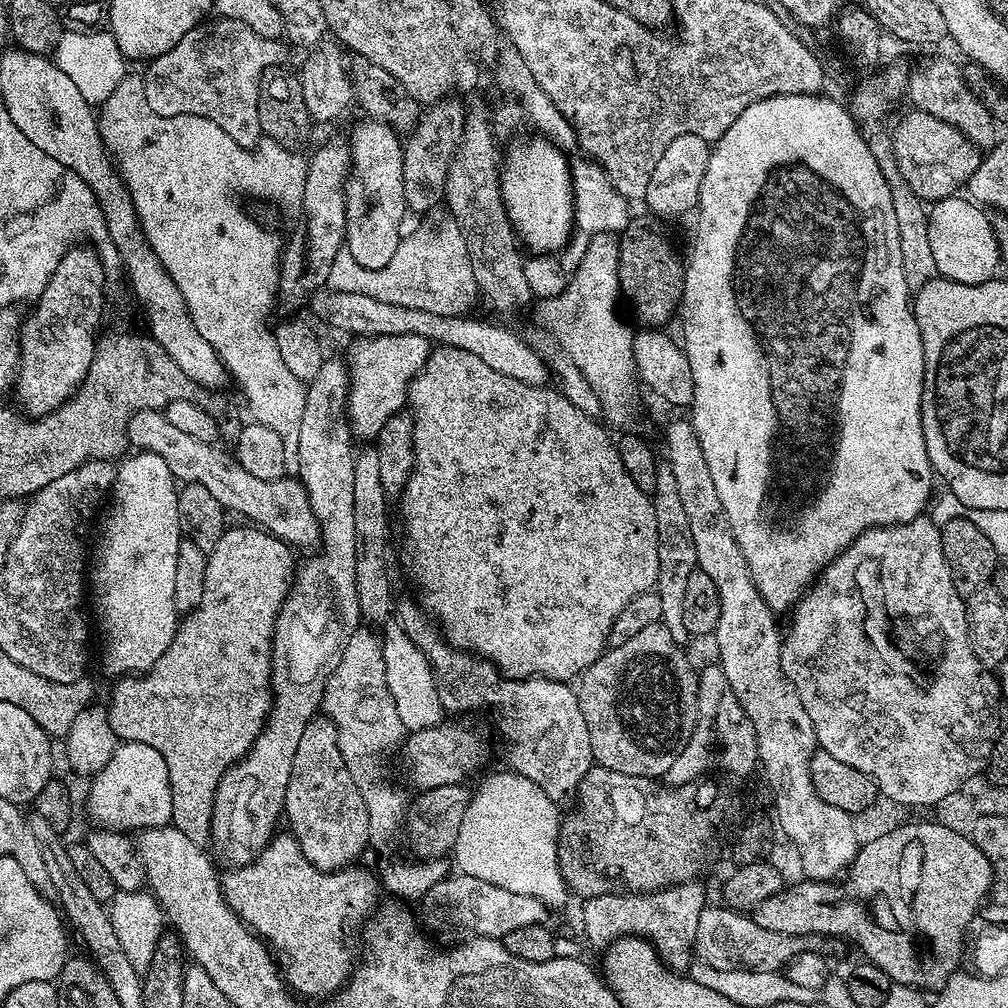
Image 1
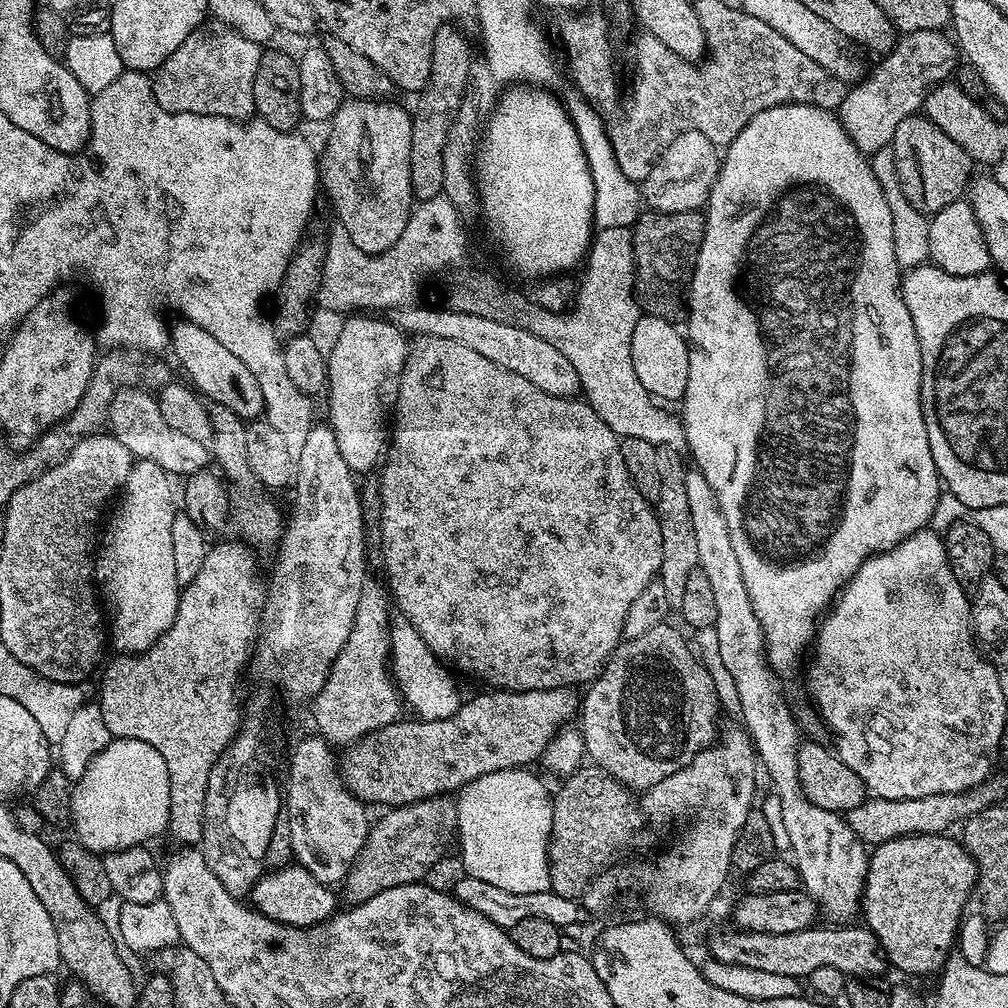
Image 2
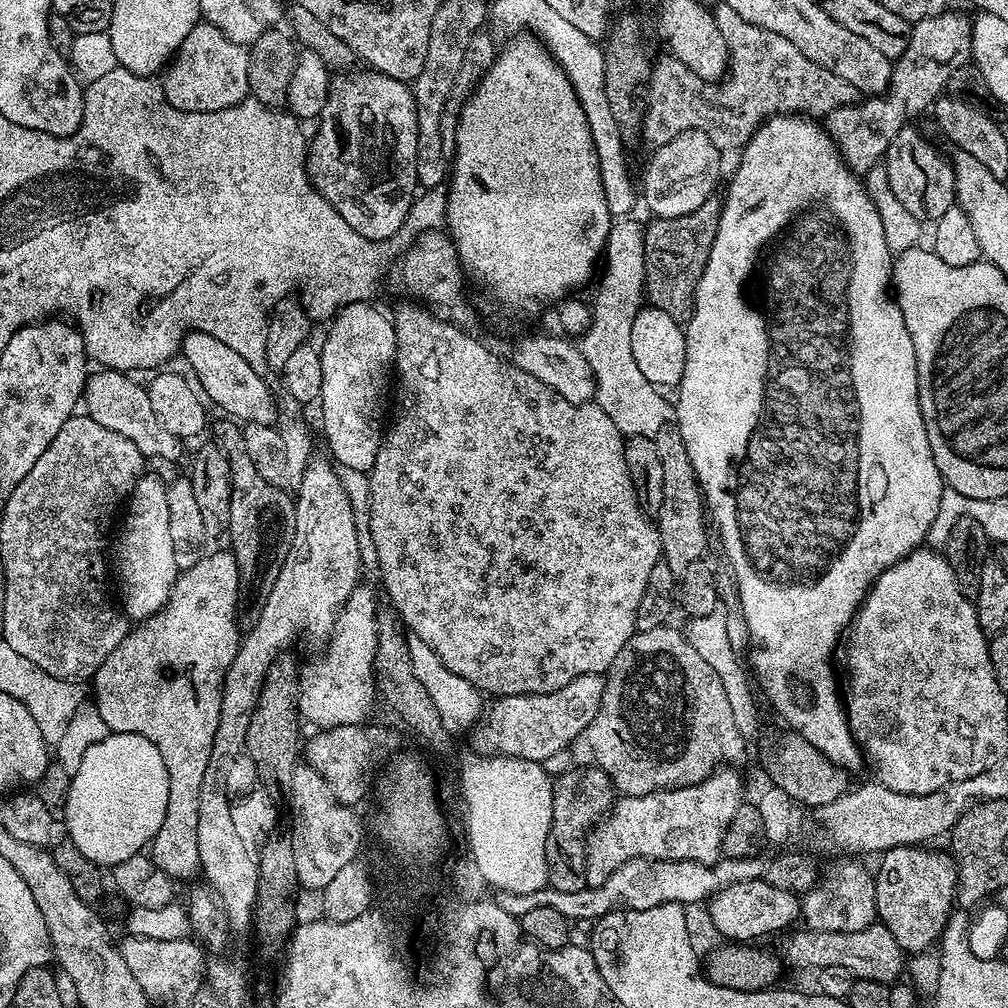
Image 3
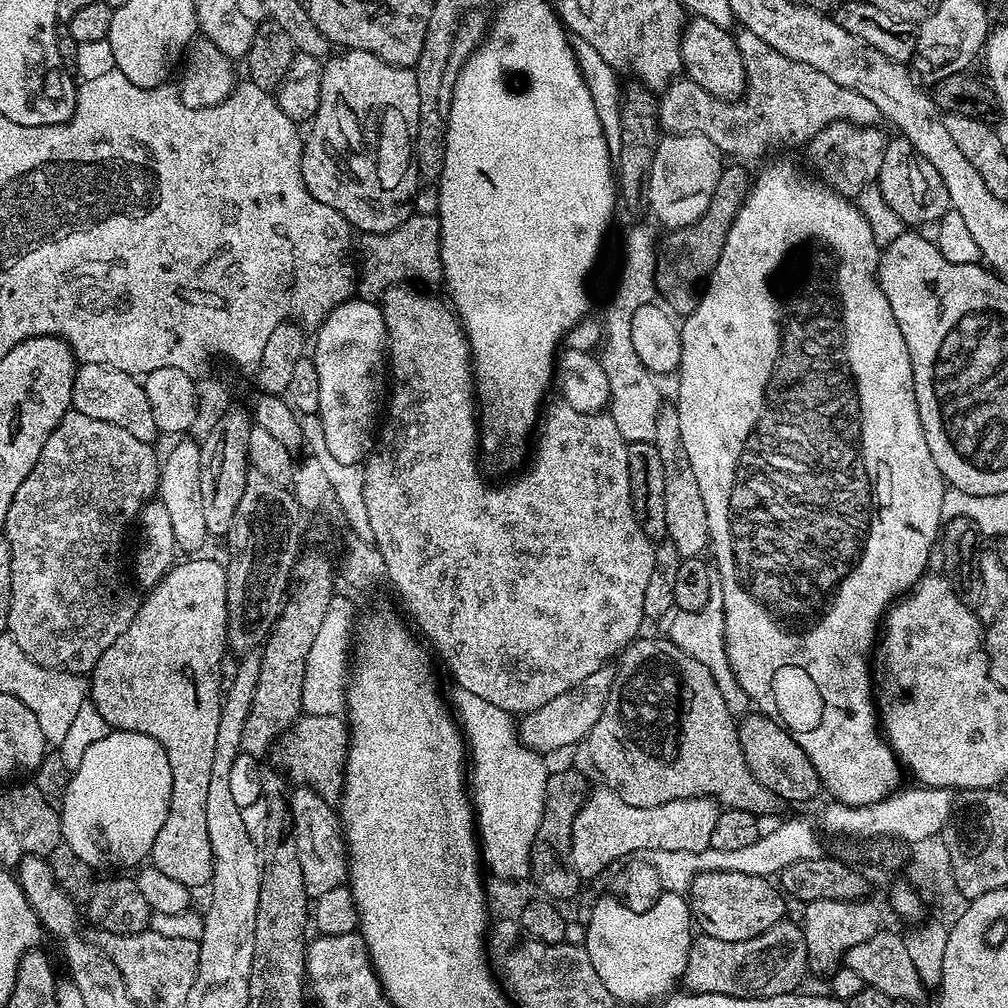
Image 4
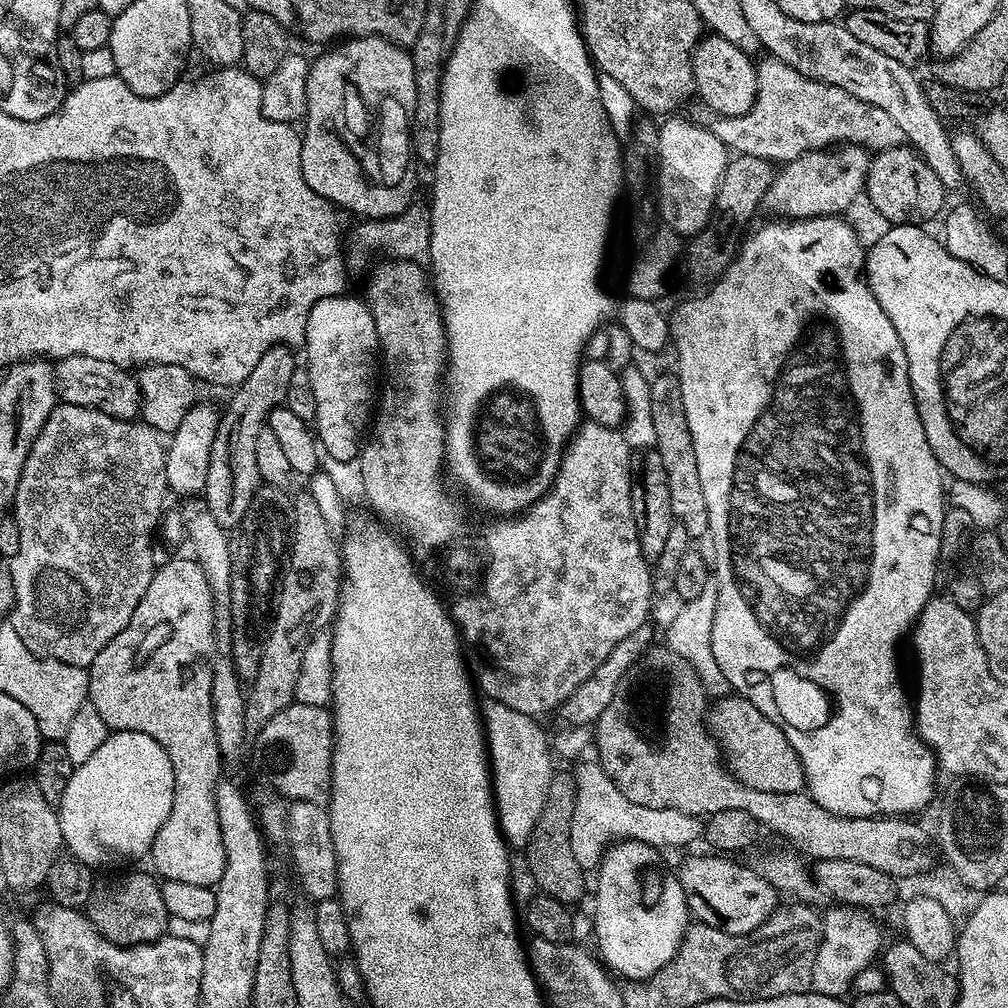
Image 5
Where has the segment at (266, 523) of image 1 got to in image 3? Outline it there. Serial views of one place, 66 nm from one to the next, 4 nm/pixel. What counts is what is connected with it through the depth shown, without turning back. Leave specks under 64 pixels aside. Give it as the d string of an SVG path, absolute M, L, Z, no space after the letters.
M96 370L89 375L84 383L82 397L83 411L98 426L106 426L106 430L114 430L114 434L122 434L122 438L130 438L134 446L145 458L152 456L156 460L176 460L180 456L181 437L170 434L162 422L158 422L158 414L150 407L147 387L139 384L139 379L133 378L127 372L113 372L111 370Z

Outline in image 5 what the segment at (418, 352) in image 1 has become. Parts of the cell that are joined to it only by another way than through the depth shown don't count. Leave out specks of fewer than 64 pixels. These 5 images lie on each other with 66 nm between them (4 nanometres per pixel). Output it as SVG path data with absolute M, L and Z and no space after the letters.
M348 295L314 302L306 318L302 347L308 359L310 386L314 386L314 435L319 447L327 459L329 456L332 460L355 461L374 416L374 401L378 396L376 372L378 376L381 354L374 314L370 314L367 303L359 295Z

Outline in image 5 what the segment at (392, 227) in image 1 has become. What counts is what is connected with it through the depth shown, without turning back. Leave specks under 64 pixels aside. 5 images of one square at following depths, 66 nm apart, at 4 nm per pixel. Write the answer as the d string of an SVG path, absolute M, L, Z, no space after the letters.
M353 36L324 51L328 50L308 66L308 111L300 142L302 178L316 196L337 209L345 208L365 221L389 220L413 203L416 192L416 172L408 168L414 164L410 133L416 105L411 51L380 36Z

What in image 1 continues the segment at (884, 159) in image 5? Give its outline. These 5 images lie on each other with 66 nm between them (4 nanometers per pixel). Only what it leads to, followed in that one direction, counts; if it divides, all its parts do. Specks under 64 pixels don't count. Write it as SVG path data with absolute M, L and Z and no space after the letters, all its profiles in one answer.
M908 110L908 113L901 118L896 124L896 129L891 129L890 132L892 138L892 149L894 154L898 158L898 170L902 170L902 178L906 178L906 182L910 186L910 190L914 190L914 194L922 201L935 202L946 198L947 196L957 195L967 185L968 179L974 174L974 170L978 170L982 159L981 149L977 148L976 145L971 144L962 133L960 133L954 125L950 122L942 122L942 118L934 118L934 114L926 114L925 112L917 112L915 110Z

